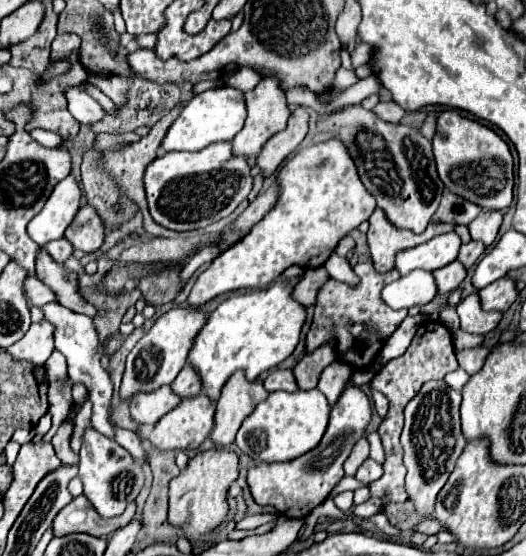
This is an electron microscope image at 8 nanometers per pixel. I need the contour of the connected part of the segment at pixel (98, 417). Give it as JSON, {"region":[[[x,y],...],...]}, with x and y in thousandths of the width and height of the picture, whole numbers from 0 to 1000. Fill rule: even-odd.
{"region":[[[91,543],[87,550],[80,550],[84,572],[103,583],[103,619],[106,626],[125,640],[129,647],[129,676],[137,683],[137,691],[160,691],[167,701],[167,719],[175,723],[175,770],[183,770],[186,777],[194,777],[205,788],[217,788],[217,763],[205,755],[205,737],[209,737],[209,716],[213,716],[213,687],[205,669],[190,658],[190,644],[183,637],[183,594],[171,572],[163,572],[163,565],[148,565],[137,558],[125,558],[125,550],[118,550],[114,543]]]}

